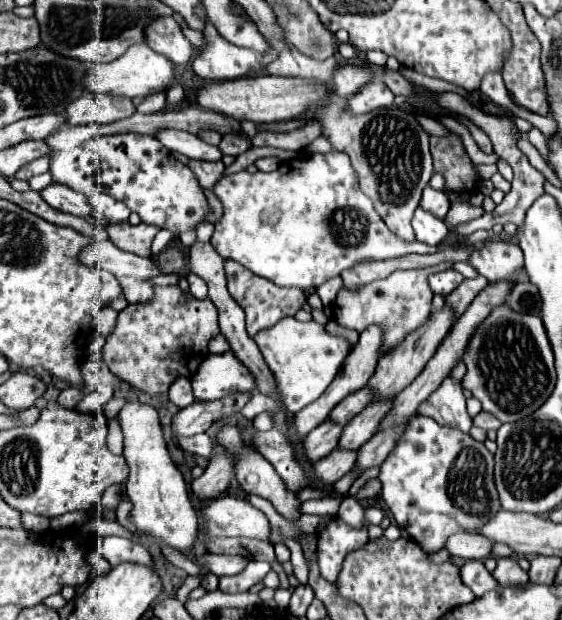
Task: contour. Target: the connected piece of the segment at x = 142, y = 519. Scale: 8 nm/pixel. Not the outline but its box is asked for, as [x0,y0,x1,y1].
[117,403,199,553]

